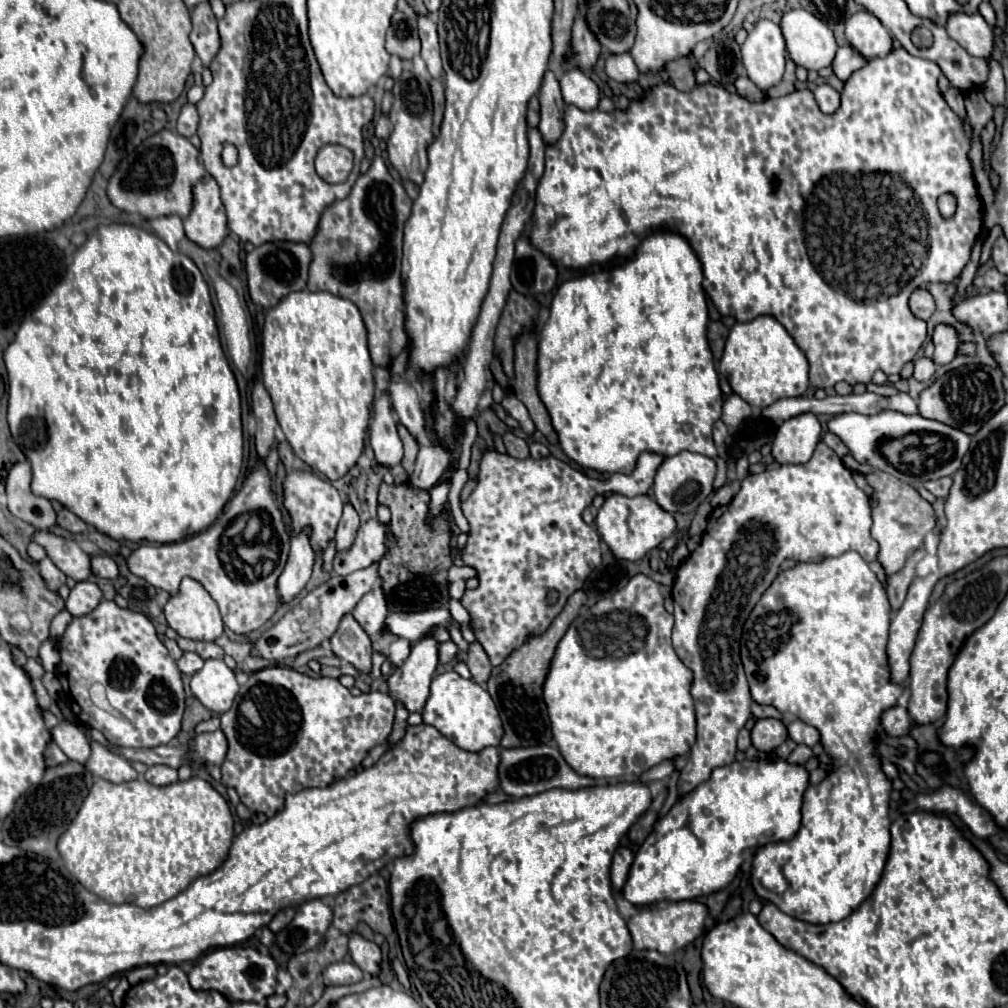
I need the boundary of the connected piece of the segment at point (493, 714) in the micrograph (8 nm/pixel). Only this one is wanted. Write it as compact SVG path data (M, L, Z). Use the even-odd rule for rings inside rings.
M454 670L434 676L430 698L424 706L422 716L426 724L438 728L446 738L468 752L480 752L488 746L500 746L500 740L504 736L502 720L490 694L474 680L464 680L462 676L458 676Z

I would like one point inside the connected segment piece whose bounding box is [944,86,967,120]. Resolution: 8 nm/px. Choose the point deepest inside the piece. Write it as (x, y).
(955, 99)

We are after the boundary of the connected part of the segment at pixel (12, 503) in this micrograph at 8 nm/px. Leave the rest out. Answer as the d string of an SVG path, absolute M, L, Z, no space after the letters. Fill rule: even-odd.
M18 462L12 466L6 478L6 494L8 494L8 508L10 512L36 526L36 528L52 528L56 524L56 512L52 510L50 500L32 494L32 468L28 462Z

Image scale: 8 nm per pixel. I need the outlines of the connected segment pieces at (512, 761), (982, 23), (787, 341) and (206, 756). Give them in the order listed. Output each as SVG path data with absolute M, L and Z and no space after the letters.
M532 746L532 748L518 748L518 750L502 750L502 762L498 768L500 774L500 790L514 796L514 798L524 798L524 796L536 796L554 788L564 788L564 790L580 790L580 788L590 788L596 784L594 778L578 774L572 766L566 764L558 748L552 746Z
M966 12L948 14L946 32L972 56L988 58L992 54L992 40L994 40L992 28L986 24L986 20L978 12L970 16Z
M758 316L750 322L732 326L718 372L742 400L756 408L766 408L780 398L802 396L810 388L804 352L796 346L786 328L770 316Z
M216 730L216 732L208 732L208 734L198 734L192 750L208 764L222 766L222 762L226 758L228 742L226 742L226 736L222 734L222 730Z

